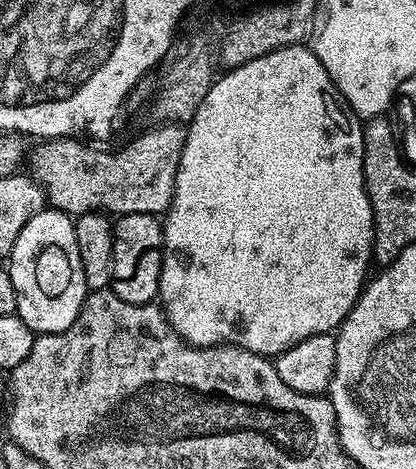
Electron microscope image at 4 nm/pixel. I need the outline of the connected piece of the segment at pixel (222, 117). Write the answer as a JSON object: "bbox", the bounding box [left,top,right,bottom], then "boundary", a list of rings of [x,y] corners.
{"bbox":[158,43,375,359],"boundary":[[[300,43],[290,45],[284,49],[278,49],[269,55],[261,55],[244,65],[236,65],[228,68],[226,72],[227,74],[224,77],[222,74],[216,80],[215,84],[212,85],[209,95],[205,95],[205,99],[201,99],[201,107],[197,107],[193,119],[186,126],[187,138],[185,139],[185,151],[181,151],[181,163],[177,171],[175,194],[171,200],[171,206],[166,211],[165,224],[163,226],[163,267],[161,269],[158,300],[161,302],[163,312],[167,315],[167,321],[191,345],[239,345],[243,349],[259,353],[268,359],[274,359],[289,347],[293,347],[313,335],[321,335],[322,333],[334,334],[349,315],[351,308],[357,303],[360,293],[363,292],[363,286],[368,280],[369,272],[367,273],[367,268],[373,265],[373,254],[375,252],[375,215],[371,210],[371,200],[367,194],[367,184],[363,178],[364,122],[351,109],[350,103],[345,100],[341,91],[331,81],[329,73],[317,55],[306,44]]]}

